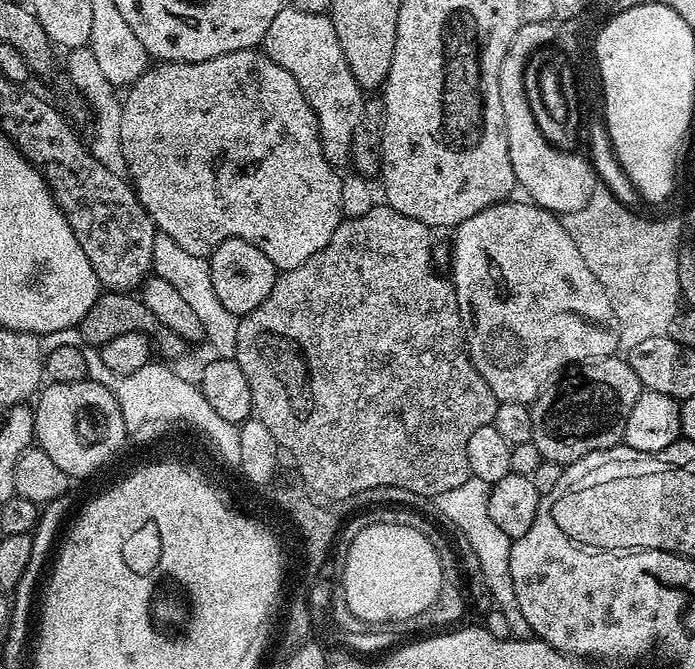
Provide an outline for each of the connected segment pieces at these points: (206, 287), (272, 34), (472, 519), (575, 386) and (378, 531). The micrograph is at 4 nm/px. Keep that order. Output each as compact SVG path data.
M157 232L154 238L154 254L152 255L152 272L166 278L174 290L178 290L181 298L194 309L198 322L202 322L204 340L213 348L215 355L220 358L235 357L238 346L238 322L240 317L234 315L226 306L222 306L218 294L214 294L214 282L210 282L210 266L202 256L195 256L182 250L174 238L164 232Z
M291 6L280 8L278 14L274 14L274 22L270 22L270 30L266 30L262 51L278 62L282 70L290 70L290 74L294 74L294 82L302 86L302 94L306 94L306 102L310 102L316 115L324 157L333 166L347 165L352 154L354 126L358 126L358 118L362 118L366 96L354 74L350 74L331 15Z
M470 478L462 482L455 490L446 490L446 494L435 497L434 504L440 507L440 512L468 539L468 548L476 555L478 571L486 582L492 595L492 603L506 614L510 622L512 636L524 638L529 635L526 618L522 618L522 610L518 610L518 602L514 598L514 581L510 578L510 550L512 539L490 519L490 485L481 480Z
M613 354L569 367L551 381L531 405L534 422L532 441L545 460L552 460L555 464L573 464L578 458L586 458L586 454L608 452L615 444L619 445L623 441L626 418L630 418L630 409L634 407L634 402L638 402L638 394L642 389L638 374L634 374L627 359L620 357L619 360L618 357L619 355Z
M371 525L362 530L350 542L344 555L344 590L342 597L346 600L350 614L354 614L368 623L394 622L395 620L413 618L422 614L426 606L438 598L440 589L446 583L446 570L440 564L440 557L434 546L418 530L404 525Z

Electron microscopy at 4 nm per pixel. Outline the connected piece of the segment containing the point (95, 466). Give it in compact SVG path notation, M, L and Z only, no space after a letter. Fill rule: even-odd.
M85 378L69 384L49 383L47 387L35 401L35 443L50 454L58 470L65 472L69 478L88 476L98 471L119 450L120 443L126 440L122 410L111 387L96 378Z

